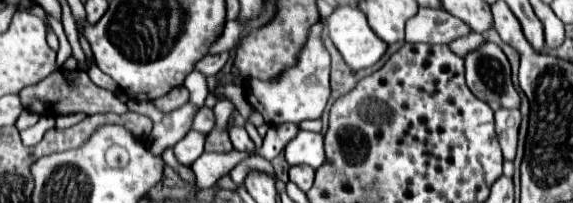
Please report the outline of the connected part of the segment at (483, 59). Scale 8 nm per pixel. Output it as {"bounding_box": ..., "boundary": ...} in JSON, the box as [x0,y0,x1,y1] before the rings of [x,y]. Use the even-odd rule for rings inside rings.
{"bounding_box":[465,43,519,109],"boundary":[[[485,43],[477,51],[465,57],[467,85],[471,93],[485,101],[491,109],[519,109],[519,93],[511,81],[511,65],[505,53],[493,45]]]}

